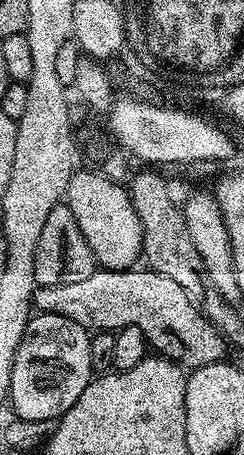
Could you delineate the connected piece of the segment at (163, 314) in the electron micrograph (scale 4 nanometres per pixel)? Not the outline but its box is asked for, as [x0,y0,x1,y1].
[33,270,227,370]

